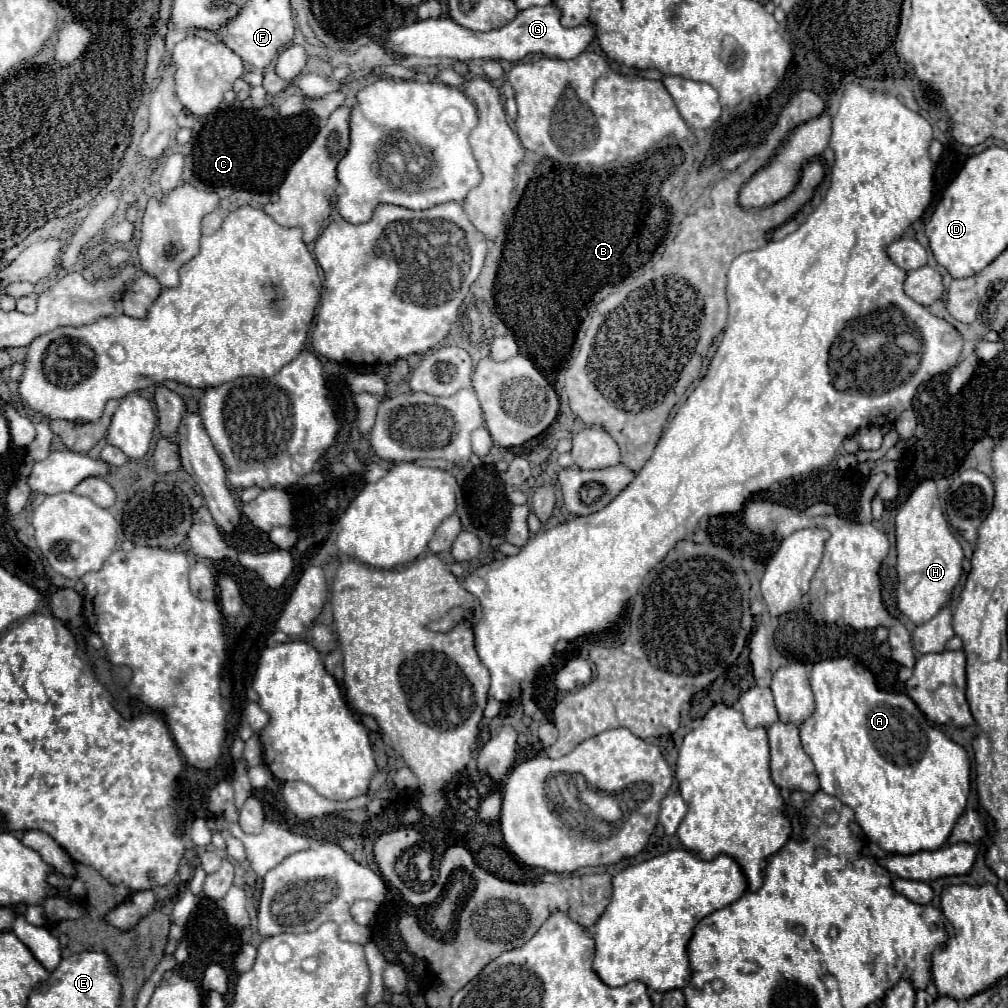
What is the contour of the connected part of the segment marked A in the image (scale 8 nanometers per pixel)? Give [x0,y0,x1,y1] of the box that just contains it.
[800,657,970,855]

